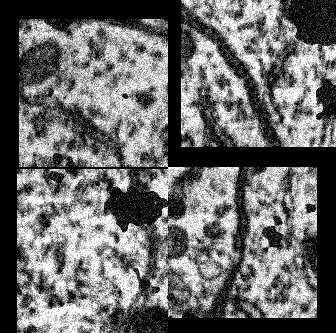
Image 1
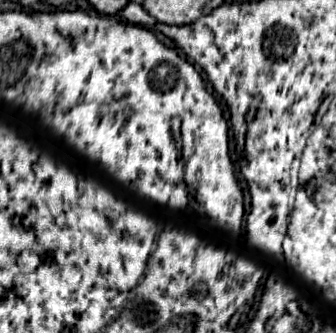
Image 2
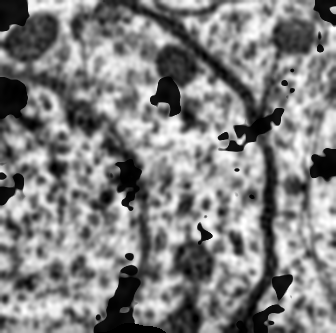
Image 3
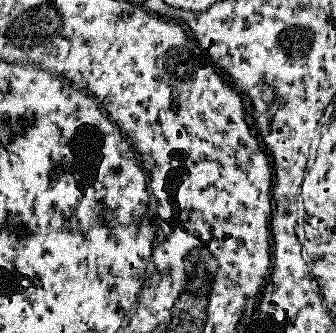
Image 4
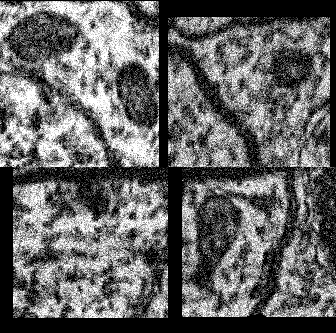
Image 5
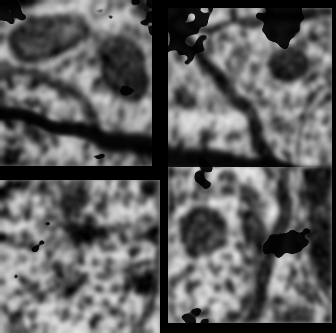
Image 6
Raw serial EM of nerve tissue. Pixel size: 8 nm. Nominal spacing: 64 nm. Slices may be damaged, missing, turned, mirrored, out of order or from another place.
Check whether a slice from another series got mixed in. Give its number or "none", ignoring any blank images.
none

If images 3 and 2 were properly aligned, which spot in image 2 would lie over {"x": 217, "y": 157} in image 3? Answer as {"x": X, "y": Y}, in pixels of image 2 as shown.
{"x": 192, "y": 190}

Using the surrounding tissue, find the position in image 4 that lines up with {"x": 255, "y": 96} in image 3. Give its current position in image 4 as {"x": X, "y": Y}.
{"x": 252, "y": 102}

